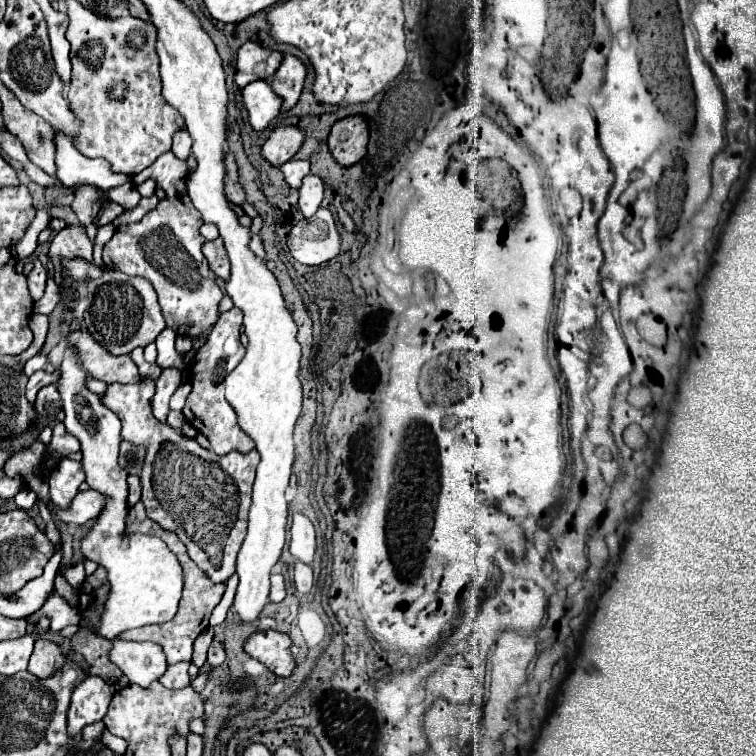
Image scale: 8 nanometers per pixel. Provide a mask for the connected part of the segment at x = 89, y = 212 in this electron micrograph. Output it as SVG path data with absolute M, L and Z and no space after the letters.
M88 186L78 188L74 194L76 194L76 198L74 198L74 202L72 202L72 208L74 208L74 212L78 214L80 224L84 224L84 226L92 224L94 218L98 216L100 206L104 204L102 194L96 192L94 188L88 188Z

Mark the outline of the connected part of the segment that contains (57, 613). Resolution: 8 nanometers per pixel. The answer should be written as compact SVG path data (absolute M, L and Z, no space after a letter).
M56 592L50 596L50 600L40 608L40 612L36 612L26 618L30 622L38 622L41 618L48 618L50 620L50 628L54 632L74 624L78 626L80 624L80 614L76 608L70 608Z

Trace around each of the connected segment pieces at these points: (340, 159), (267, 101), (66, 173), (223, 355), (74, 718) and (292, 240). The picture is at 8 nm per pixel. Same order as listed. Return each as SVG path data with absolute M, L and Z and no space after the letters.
M362 114L338 120L328 136L330 152L340 166L350 166L362 160L366 156L368 142L370 142L370 130Z
M256 80L242 90L244 104L248 108L250 124L254 130L264 130L272 118L280 114L280 96L272 92L268 80Z
M56 134L56 164L60 180L66 186L76 184L96 184L104 190L132 182L132 176L116 174L110 170L110 164L104 158L86 158L74 146L72 138Z
M232 308L224 314L220 314L220 320L212 328L206 344L198 350L194 362L192 362L192 392L186 400L183 414L193 413L192 426L204 434L210 440L210 446L216 454L228 454L230 450L238 452L250 452L254 448L252 440L240 432L240 426L236 426L236 412L232 412L232 406L224 398L224 378L240 364L244 358L244 346L240 342L242 336L242 316L238 308Z
M90 676L74 688L70 710L68 710L68 736L72 740L70 752L82 742L84 726L100 722L104 718L112 696L114 696L114 688L108 686L98 676Z
M320 208L312 218L294 224L288 236L288 248L294 260L306 266L320 266L336 258L342 248L334 214L328 208Z

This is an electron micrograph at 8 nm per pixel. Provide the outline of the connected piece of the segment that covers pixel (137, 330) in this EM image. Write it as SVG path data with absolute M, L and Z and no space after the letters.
M104 270L98 278L88 282L88 294L90 294L92 304L84 312L84 324L86 324L88 332L92 334L92 338L102 348L106 348L110 354L116 354L116 356L130 354L134 348L154 342L156 336L166 328L164 314L160 312L160 304L156 300L156 292L154 292L152 284L148 284L148 280L142 280L140 276L128 276L118 270Z

